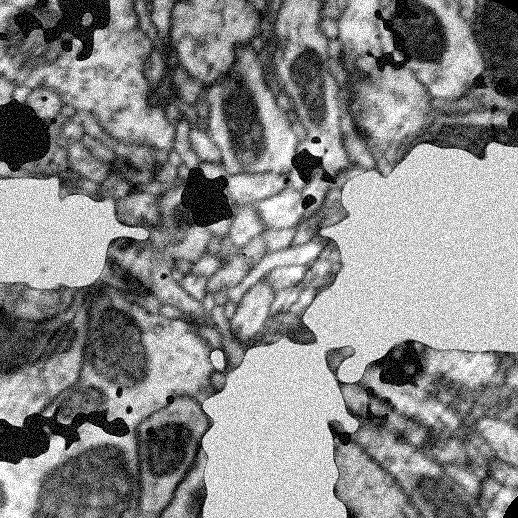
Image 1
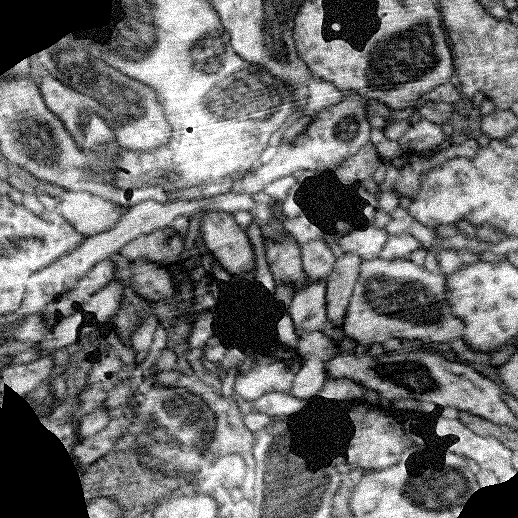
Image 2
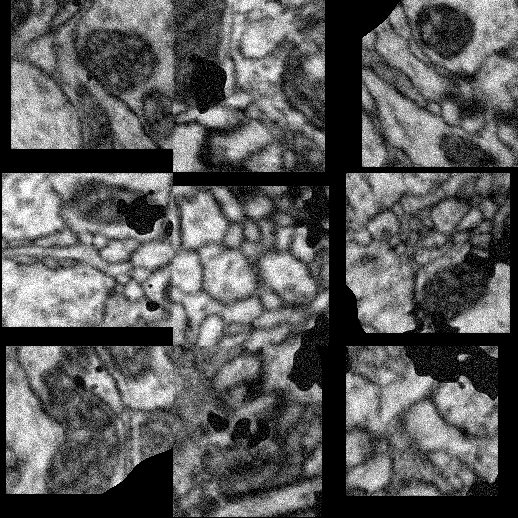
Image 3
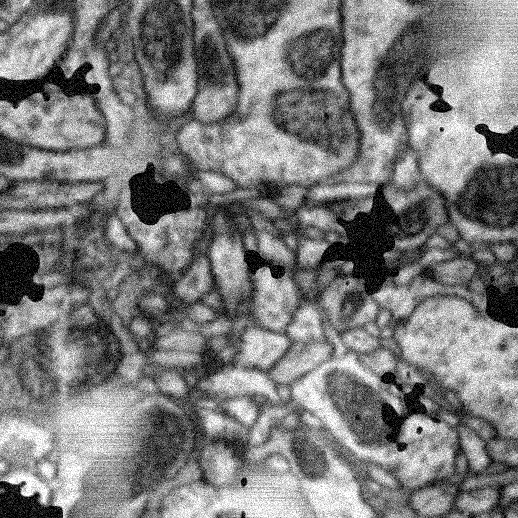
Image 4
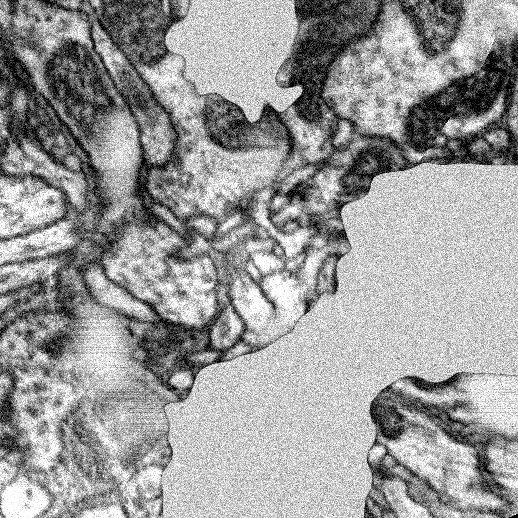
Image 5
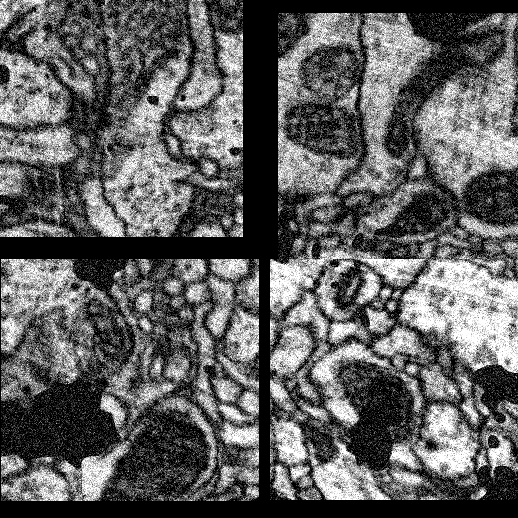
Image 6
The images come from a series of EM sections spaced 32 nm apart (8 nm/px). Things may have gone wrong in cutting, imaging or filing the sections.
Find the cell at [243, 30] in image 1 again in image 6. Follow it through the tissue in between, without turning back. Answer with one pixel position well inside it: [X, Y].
[448, 447]

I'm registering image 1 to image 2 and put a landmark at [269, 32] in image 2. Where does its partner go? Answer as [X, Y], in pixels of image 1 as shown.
[55, 347]

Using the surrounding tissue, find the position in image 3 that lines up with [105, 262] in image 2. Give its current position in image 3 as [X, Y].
[404, 365]

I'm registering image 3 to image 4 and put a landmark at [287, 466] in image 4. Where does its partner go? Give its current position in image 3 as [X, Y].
[465, 129]

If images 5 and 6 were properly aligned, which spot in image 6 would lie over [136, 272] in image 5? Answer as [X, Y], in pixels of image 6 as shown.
[125, 193]

